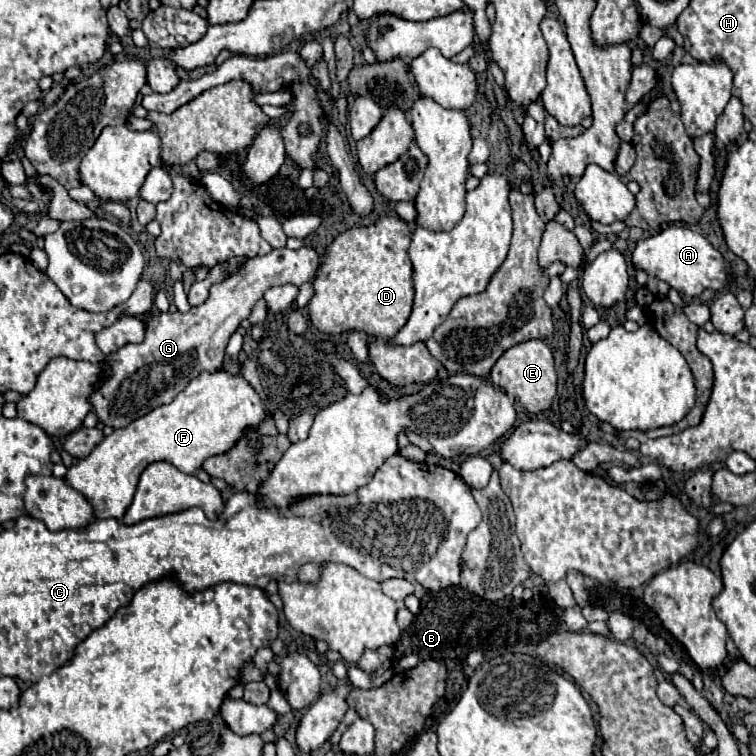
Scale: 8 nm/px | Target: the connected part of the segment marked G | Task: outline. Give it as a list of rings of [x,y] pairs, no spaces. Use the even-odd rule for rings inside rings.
[[[314,247],[300,249],[272,249],[266,255],[256,255],[246,261],[244,269],[226,281],[210,287],[206,303],[192,307],[188,313],[158,313],[144,317],[146,337],[138,345],[124,345],[122,349],[106,355],[106,379],[98,383],[90,403],[108,427],[126,427],[148,411],[170,403],[196,375],[202,371],[218,371],[224,361],[224,349],[230,335],[240,327],[244,317],[250,317],[254,305],[272,285],[292,283],[296,287],[310,283],[320,267],[320,255]],[[152,387],[158,393],[152,395]]]

